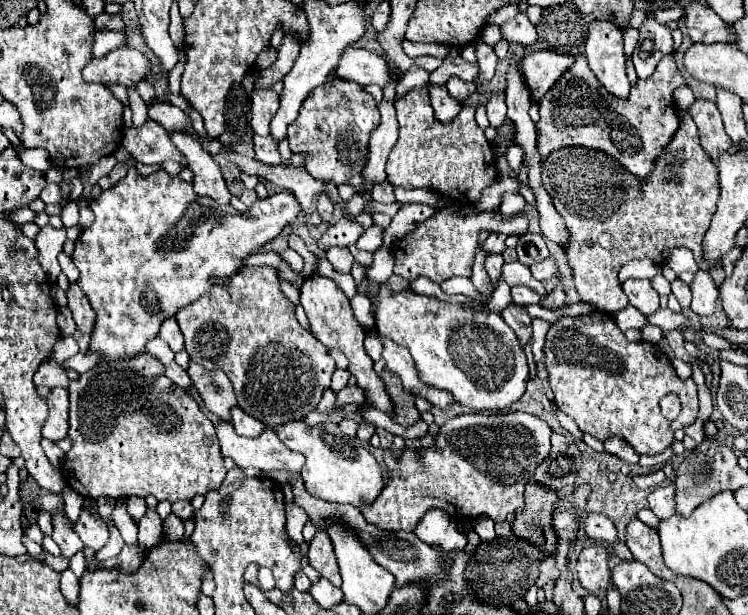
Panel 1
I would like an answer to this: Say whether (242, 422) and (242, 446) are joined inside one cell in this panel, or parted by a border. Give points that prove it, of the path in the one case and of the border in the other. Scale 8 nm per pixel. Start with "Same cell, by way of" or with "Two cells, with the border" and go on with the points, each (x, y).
Two cells, with the border (231, 422), (231, 424), (234, 426), (234, 429), (236, 430), (236, 433), (244, 437), (259, 437), (267, 428)

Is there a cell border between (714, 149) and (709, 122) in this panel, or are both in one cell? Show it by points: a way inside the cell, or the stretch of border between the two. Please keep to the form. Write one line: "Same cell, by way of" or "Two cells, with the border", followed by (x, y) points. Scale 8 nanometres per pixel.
Same cell, by way of (711, 136)

